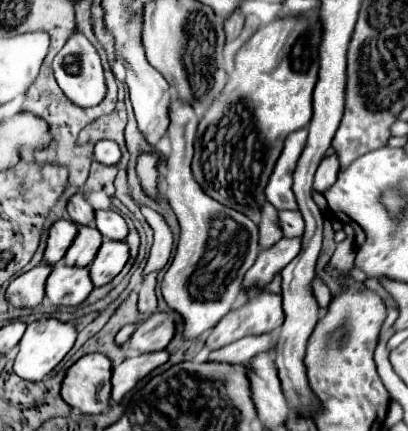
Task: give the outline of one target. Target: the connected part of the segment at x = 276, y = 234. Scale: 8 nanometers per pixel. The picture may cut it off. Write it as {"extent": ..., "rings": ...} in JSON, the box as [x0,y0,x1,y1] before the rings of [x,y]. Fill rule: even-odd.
{"extent":[260,202,282,248],"rings":[[[264,202],[262,222],[260,222],[260,248],[270,248],[282,238],[280,228],[276,228],[276,216],[278,210],[270,202]]]}

